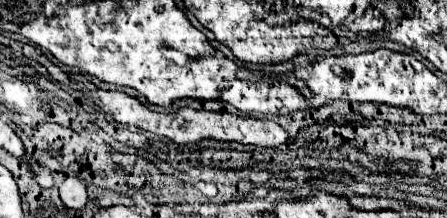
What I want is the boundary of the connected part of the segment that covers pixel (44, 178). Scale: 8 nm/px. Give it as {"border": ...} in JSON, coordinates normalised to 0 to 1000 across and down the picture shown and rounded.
{"border":[[[72,752],[67,780],[72,780],[76,826],[85,835],[89,862],[116,862],[116,853],[121,853],[121,817],[116,817],[112,771],[98,771],[98,761],[89,761],[89,752]]]}

